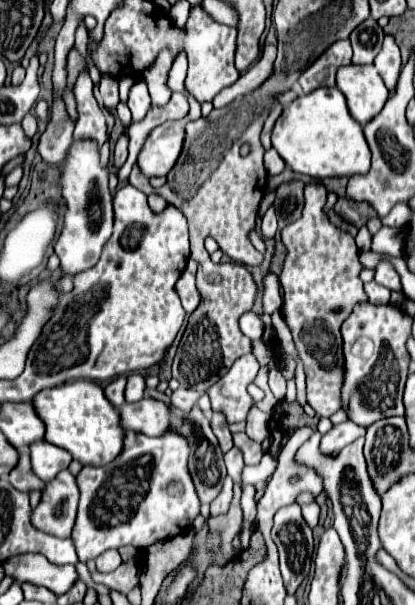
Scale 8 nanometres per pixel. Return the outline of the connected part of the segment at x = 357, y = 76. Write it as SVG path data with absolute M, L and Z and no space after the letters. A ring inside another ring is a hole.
M342 66L336 74L336 84L348 100L350 114L360 124L376 118L388 100L388 88L374 66Z

